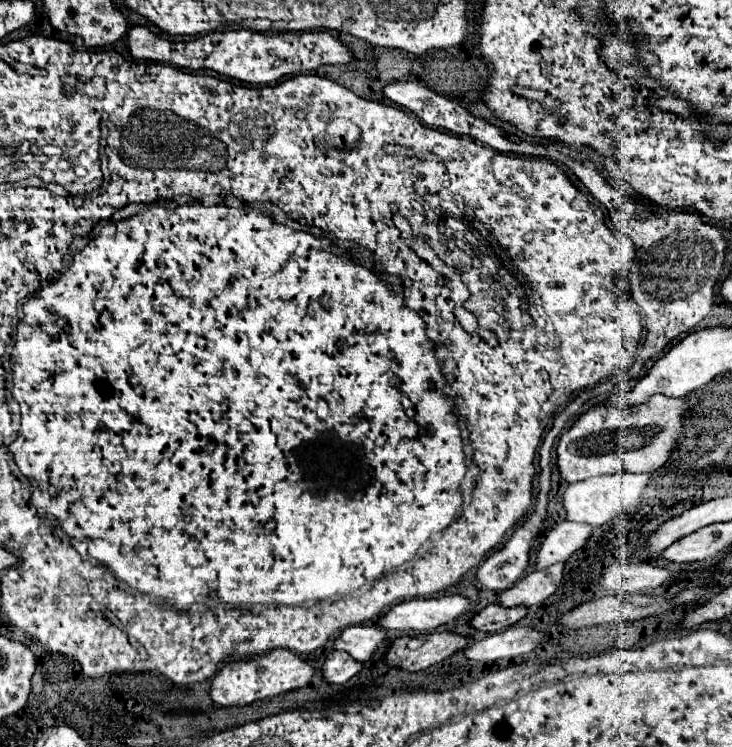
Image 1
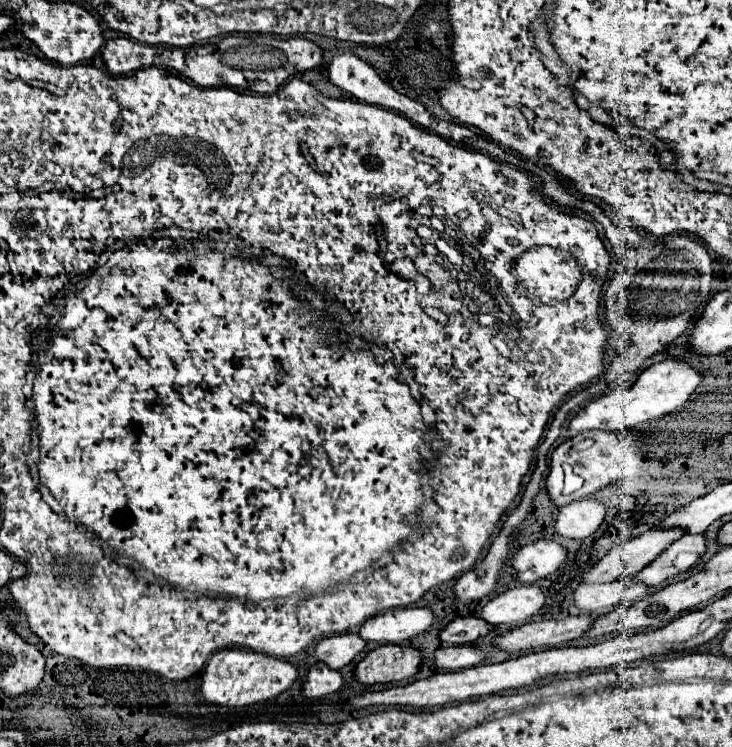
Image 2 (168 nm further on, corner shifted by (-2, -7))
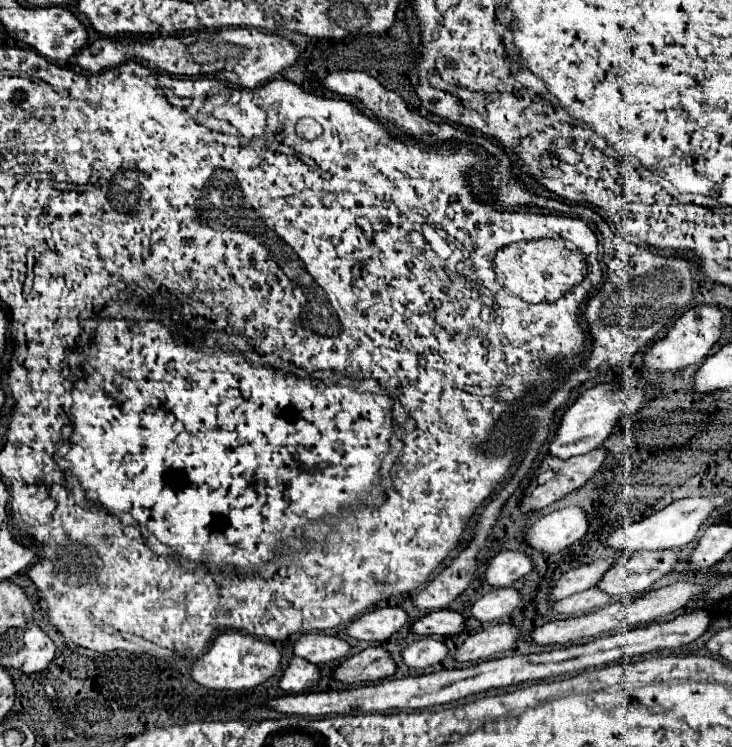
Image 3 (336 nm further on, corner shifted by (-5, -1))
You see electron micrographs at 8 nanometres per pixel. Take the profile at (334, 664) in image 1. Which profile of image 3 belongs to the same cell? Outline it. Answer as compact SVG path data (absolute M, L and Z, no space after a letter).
M292 657L278 685L286 693L302 693L302 691L308 691L314 683L318 683L318 679L320 679L320 671L316 665L300 657Z

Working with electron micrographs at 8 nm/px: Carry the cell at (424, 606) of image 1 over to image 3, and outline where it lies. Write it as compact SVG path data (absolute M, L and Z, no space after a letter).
M380 607L354 619L346 627L346 633L356 641L374 643L374 641L388 639L406 621L408 621L408 615L400 607Z

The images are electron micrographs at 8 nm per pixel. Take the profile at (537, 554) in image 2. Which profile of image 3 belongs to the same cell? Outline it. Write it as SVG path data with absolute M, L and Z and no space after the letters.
M504 551L490 559L486 581L490 587L510 587L516 579L524 577L534 563L520 551Z

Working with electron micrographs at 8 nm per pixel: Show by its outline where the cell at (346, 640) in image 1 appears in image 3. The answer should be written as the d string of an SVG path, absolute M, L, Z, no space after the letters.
M322 633L300 635L294 641L294 653L314 665L346 657L348 651L350 651L350 645L344 639L338 639L332 635L322 635Z

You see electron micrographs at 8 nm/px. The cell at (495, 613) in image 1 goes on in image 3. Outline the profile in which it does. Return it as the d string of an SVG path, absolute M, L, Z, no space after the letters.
M432 611L412 623L410 631L416 635L454 635L464 629L464 619L456 611Z

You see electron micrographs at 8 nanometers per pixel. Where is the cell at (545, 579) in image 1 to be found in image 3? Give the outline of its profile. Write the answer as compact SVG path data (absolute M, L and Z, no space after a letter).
M512 587L492 589L488 595L480 597L472 605L472 617L478 619L480 623L496 621L496 619L512 613L518 603L520 603L520 595L516 589L512 589Z

